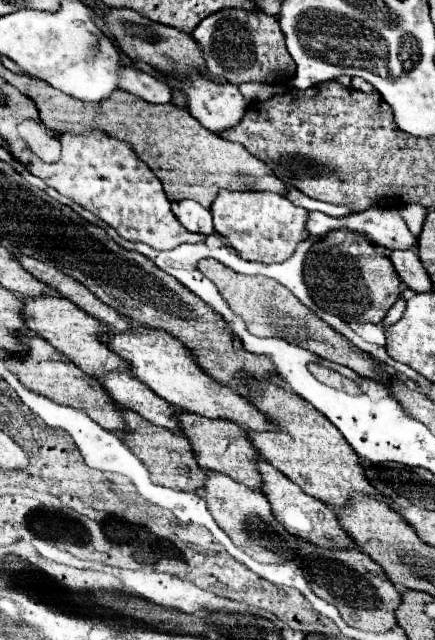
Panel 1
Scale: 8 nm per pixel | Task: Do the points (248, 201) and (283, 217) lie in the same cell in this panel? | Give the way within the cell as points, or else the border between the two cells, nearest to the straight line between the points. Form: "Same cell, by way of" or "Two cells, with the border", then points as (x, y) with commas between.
Same cell, by way of (274, 210)

